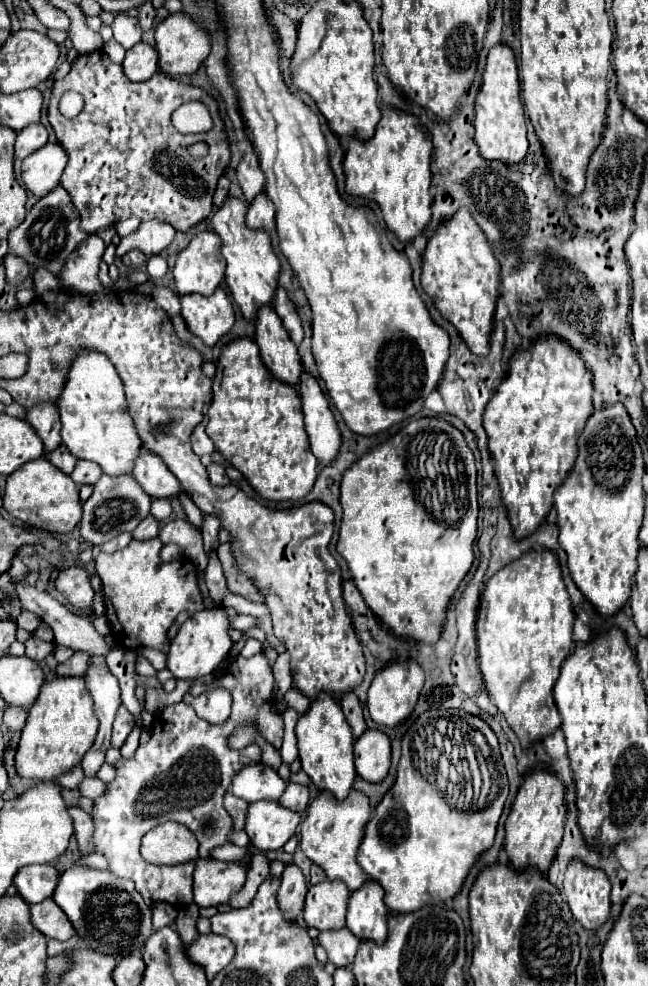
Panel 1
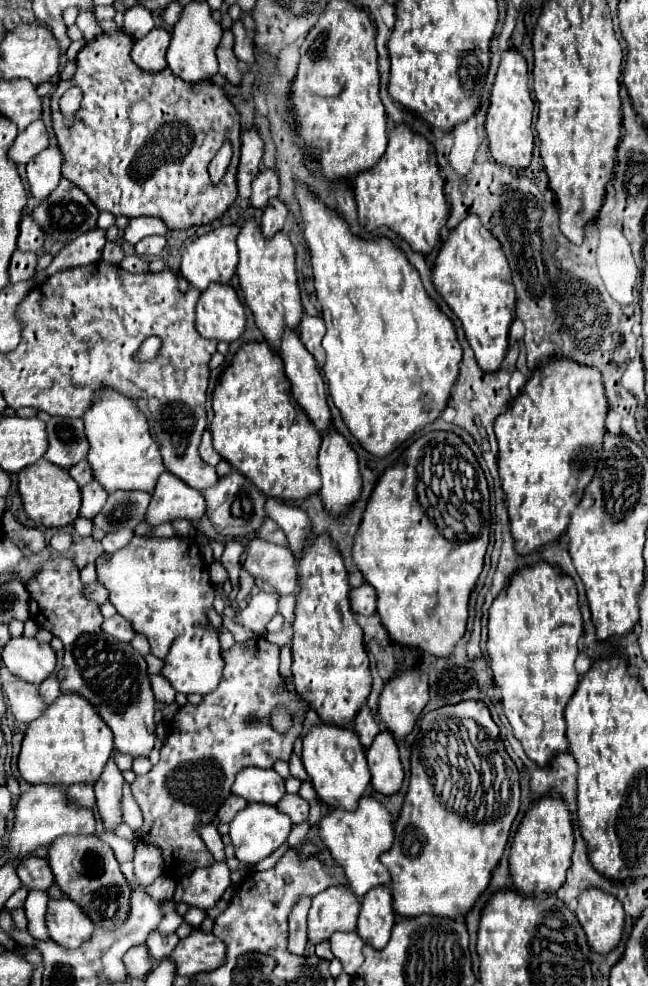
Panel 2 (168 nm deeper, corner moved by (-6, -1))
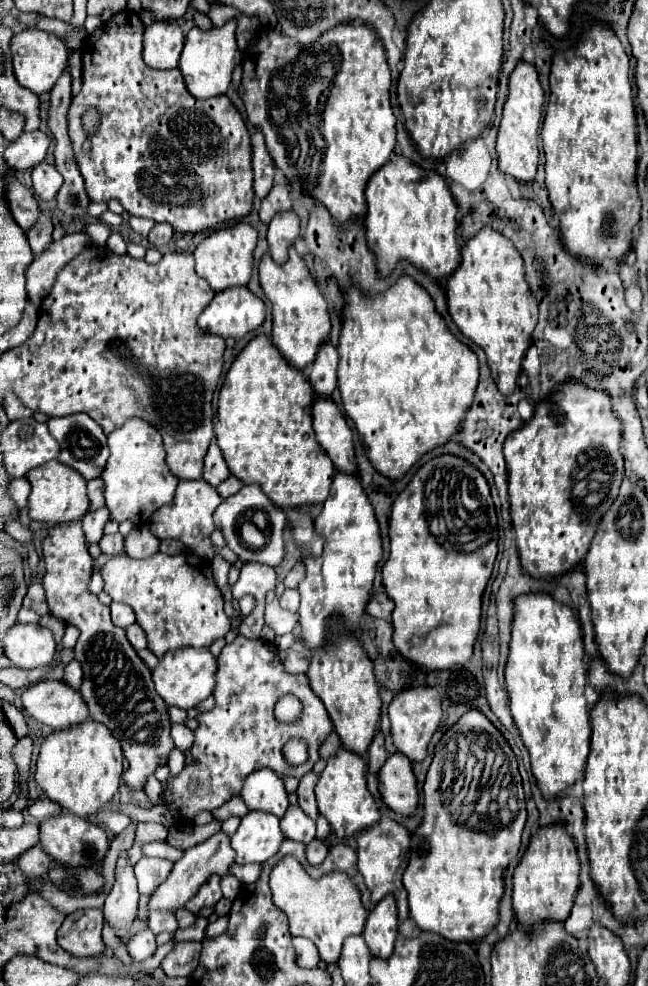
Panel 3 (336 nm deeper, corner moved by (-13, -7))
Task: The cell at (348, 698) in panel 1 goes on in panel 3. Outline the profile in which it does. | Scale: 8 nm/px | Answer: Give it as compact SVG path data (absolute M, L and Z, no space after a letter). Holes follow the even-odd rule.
M377 731L373 743L371 743L369 751L367 751L367 757L365 757L365 759L367 759L367 771L373 773L373 775L377 775L377 773L381 771L381 767L385 765L387 757L389 757L389 755L387 755L387 751L385 751L385 739L383 739L383 733Z

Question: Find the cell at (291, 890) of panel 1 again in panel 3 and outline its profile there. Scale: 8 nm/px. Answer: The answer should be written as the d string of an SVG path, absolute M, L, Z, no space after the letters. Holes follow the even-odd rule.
M293 937L293 947L295 947L295 963L299 967L317 967L319 965L319 951L317 947L303 937Z

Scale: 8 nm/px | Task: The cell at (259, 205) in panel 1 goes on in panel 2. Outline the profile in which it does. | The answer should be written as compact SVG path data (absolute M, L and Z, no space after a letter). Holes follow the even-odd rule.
M272 199L268 203L268 207L264 209L264 215L262 215L262 223L260 223L262 233L266 237L272 237L274 233L282 231L286 217L288 217L288 207L280 199Z

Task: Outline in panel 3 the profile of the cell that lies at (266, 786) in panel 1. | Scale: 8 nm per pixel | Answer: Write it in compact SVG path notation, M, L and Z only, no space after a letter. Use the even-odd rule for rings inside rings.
M259 769L251 773L241 789L241 799L249 811L267 811L277 817L283 817L289 805L283 779L271 769Z

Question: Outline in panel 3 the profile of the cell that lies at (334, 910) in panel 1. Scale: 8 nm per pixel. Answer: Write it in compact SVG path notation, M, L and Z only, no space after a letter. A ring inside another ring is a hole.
M285 855L271 871L273 903L289 917L293 935L311 939L325 963L337 963L343 941L351 935L361 935L367 921L367 909L361 903L359 887L347 873L327 873L321 879L312 879L293 855Z

